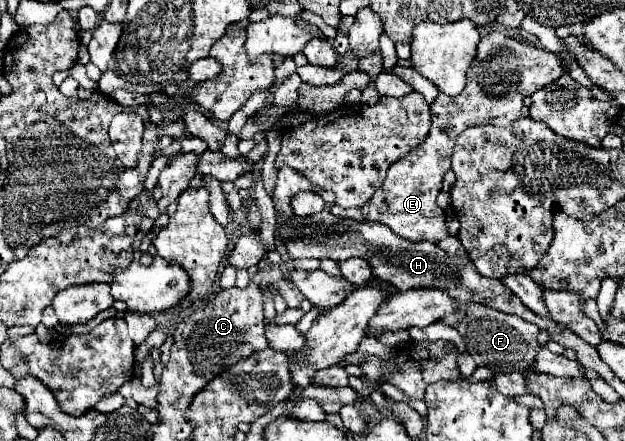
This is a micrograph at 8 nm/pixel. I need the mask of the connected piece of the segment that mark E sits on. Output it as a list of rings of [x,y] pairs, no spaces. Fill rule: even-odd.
[[[489,33],[481,39],[477,59],[467,73],[467,87],[461,95],[439,95],[431,105],[431,131],[421,147],[411,151],[405,159],[389,167],[387,177],[379,191],[359,209],[333,207],[335,215],[351,217],[357,221],[379,221],[393,229],[397,235],[411,241],[431,241],[449,255],[463,255],[465,247],[457,237],[451,237],[445,227],[445,213],[437,205],[443,175],[451,169],[451,155],[457,137],[473,125],[507,127],[521,117],[523,99],[553,83],[565,73],[563,57],[529,43],[519,43],[503,33]]]

